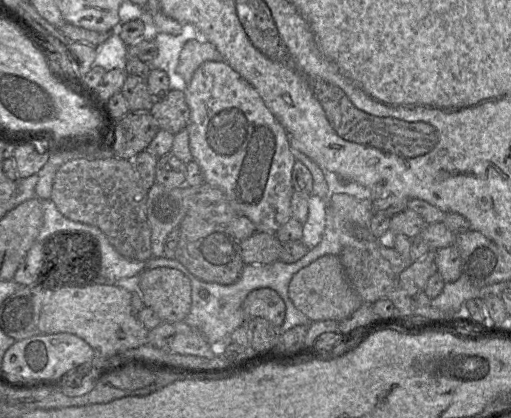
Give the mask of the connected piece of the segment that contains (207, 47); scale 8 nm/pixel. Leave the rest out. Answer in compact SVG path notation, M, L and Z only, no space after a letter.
M189 40L180 52L176 72L188 84L196 69L206 61L222 61L222 55L207 40Z

